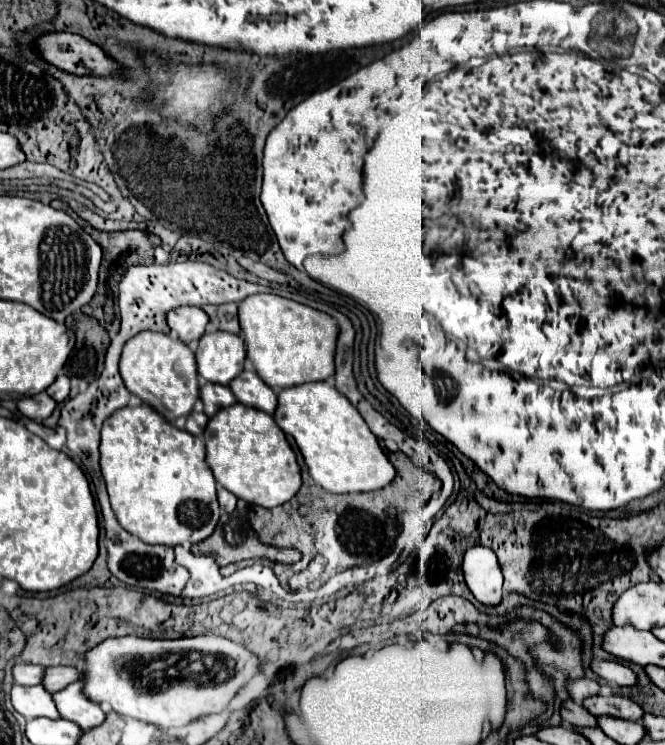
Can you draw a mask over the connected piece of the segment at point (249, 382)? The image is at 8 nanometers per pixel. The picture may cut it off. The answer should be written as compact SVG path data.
M243 370L235 380L231 380L231 390L237 402L273 414L277 408L277 394L257 376L253 370Z

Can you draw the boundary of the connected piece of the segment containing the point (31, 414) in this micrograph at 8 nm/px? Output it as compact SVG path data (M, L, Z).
M39 392L35 396L29 396L29 398L19 400L17 406L19 406L19 410L21 410L23 416L41 422L41 420L45 420L53 412L53 408L57 404L51 400L51 396L47 392Z

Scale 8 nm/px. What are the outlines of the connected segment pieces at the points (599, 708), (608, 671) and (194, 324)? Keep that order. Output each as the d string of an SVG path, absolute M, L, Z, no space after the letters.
M591 696L589 700L583 702L583 706L593 714L593 716L613 716L613 718L623 718L623 720L641 720L643 718L643 708L633 702L631 698L623 696Z
M595 660L591 664L591 668L595 674L599 674L601 678L605 678L609 684L615 684L615 686L629 686L631 688L631 686L637 686L637 682L639 682L637 674L619 662L607 662L607 660L597 662Z
M181 306L181 308L175 308L167 314L169 328L185 344L189 344L193 340L199 340L205 334L207 320L209 320L207 314L197 306Z

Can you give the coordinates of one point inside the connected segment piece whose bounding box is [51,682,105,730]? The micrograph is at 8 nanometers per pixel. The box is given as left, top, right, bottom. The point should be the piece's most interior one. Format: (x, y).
(72, 706)

